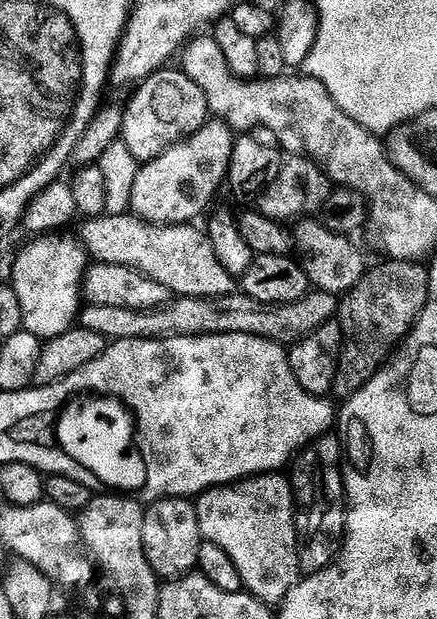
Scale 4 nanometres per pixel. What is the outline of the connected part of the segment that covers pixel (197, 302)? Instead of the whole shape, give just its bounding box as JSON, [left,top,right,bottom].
[78,290,338,346]

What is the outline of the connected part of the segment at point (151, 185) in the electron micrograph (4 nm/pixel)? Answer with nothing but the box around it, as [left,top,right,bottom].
[131,122,234,226]

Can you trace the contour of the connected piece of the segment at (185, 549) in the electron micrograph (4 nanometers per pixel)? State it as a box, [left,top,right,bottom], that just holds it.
[142,498,202,582]

